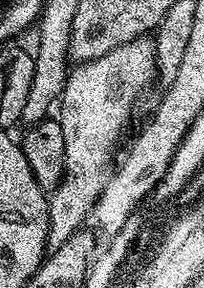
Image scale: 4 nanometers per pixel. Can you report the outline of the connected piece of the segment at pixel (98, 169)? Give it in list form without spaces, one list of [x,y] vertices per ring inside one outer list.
[[[145,37],[135,39],[126,45],[118,45],[118,49],[110,49],[102,57],[92,59],[89,63],[73,66],[68,72],[68,80],[64,86],[64,94],[58,100],[58,120],[65,138],[64,175],[60,184],[48,195],[48,251],[62,249],[74,233],[89,222],[92,209],[97,199],[104,192],[110,178],[108,162],[124,135],[124,126],[132,119],[132,110],[140,99],[140,94],[153,86],[156,79],[156,41],[155,38]]]

